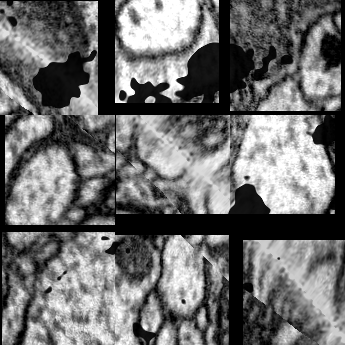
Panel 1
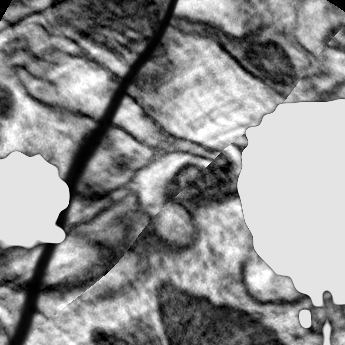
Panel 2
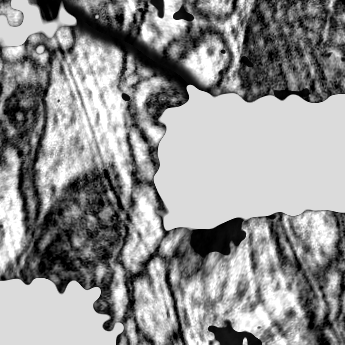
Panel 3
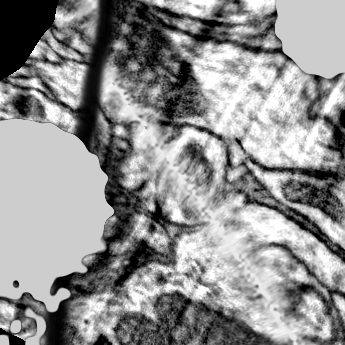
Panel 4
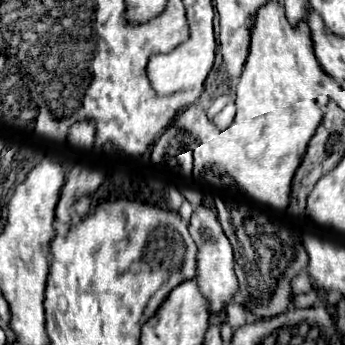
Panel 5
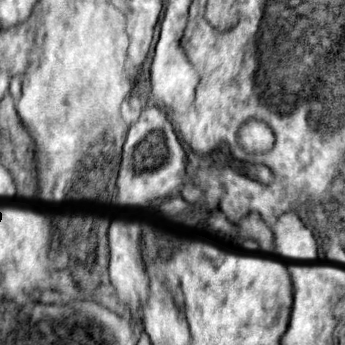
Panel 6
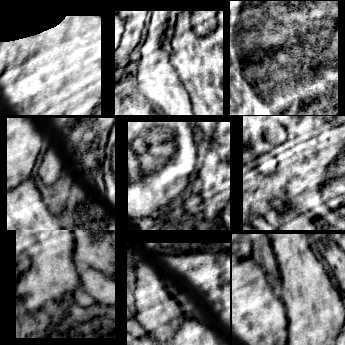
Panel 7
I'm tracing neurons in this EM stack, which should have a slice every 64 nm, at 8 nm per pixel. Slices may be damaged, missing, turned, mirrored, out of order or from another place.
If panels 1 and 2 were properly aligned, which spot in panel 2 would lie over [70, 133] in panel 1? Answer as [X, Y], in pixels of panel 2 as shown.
[149, 237]

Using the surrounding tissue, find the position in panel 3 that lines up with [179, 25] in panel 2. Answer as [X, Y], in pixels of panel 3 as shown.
[32, 210]

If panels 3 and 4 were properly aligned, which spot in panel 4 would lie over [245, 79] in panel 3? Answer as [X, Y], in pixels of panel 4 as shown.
[221, 317]

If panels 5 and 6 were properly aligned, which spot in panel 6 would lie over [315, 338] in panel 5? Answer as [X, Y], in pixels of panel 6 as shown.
[32, 335]

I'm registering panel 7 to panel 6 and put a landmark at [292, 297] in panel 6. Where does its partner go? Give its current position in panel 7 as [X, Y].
[285, 330]

